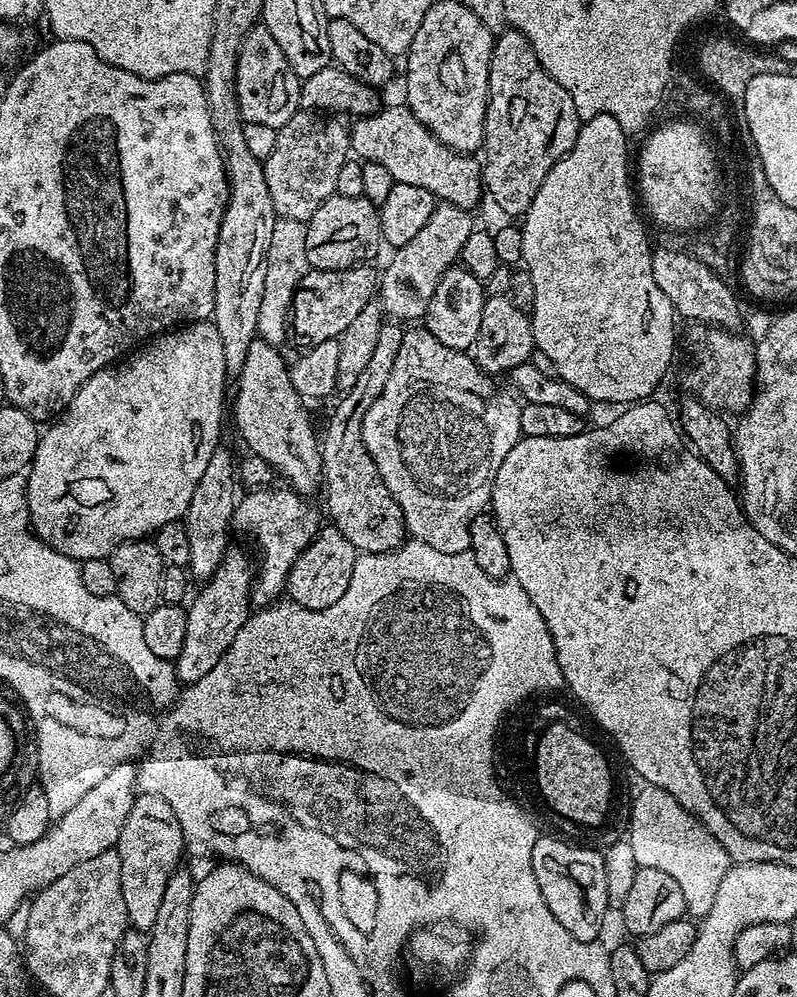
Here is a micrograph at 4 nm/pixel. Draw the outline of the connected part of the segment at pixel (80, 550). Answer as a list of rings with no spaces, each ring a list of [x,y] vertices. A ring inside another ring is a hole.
[[[208,320],[189,322],[175,330],[169,330],[145,343],[139,350],[133,351],[127,358],[98,370],[74,394],[67,408],[59,413],[57,424],[49,423],[43,429],[38,450],[26,472],[26,502],[28,503],[28,522],[32,525],[38,539],[58,552],[75,560],[90,558],[107,558],[112,551],[126,540],[143,540],[151,537],[166,522],[180,520],[186,514],[186,506],[190,506],[190,497],[194,495],[194,486],[198,486],[198,478],[206,470],[206,462],[210,462],[210,454],[221,443],[220,423],[226,420],[226,396],[224,400],[224,380],[229,379],[226,370],[226,354],[222,350],[222,337],[216,325]]]

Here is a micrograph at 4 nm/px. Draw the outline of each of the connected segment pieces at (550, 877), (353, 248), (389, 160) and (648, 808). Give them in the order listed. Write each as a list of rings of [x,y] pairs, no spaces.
[[[540,834],[534,842],[532,865],[542,898],[546,906],[550,906],[550,914],[554,914],[554,918],[558,918],[564,929],[578,938],[578,942],[599,941],[600,931],[604,928],[604,915],[610,912],[603,855],[592,848],[579,848],[568,840]]]
[[[364,195],[358,198],[332,196],[306,222],[306,258],[309,269],[346,270],[356,264],[371,261],[376,247],[381,247],[380,213],[377,205],[371,204]]]
[[[406,106],[381,107],[372,116],[359,117],[354,124],[350,128],[351,151],[361,161],[386,166],[395,183],[422,186],[422,190],[430,190],[437,201],[465,210],[475,209],[480,196],[482,200],[485,195],[481,161],[438,142],[438,138],[434,138],[434,134],[430,134]]]
[[[651,786],[641,789],[632,804],[632,825],[626,832],[630,846],[634,846],[634,858],[638,858],[641,868],[666,870],[682,890],[687,915],[702,918],[710,910],[718,885],[730,866],[724,847],[666,790]]]

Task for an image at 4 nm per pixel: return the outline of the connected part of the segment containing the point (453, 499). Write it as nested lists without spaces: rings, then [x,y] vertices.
[[[412,326],[405,331],[382,394],[378,394],[374,406],[362,418],[366,448],[378,466],[382,482],[386,482],[386,490],[390,490],[402,510],[407,535],[434,546],[434,550],[442,550],[442,554],[462,554],[471,549],[470,522],[489,507],[498,466],[522,438],[521,401],[511,391],[496,388],[492,380],[495,379],[482,371],[467,351],[442,346],[427,328]]]

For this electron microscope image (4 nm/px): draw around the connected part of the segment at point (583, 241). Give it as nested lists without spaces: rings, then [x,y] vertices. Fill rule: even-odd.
[[[598,114],[594,118],[583,121],[574,146],[552,167],[550,174],[546,174],[546,182],[542,182],[542,190],[538,190],[530,210],[522,217],[522,264],[534,282],[534,306],[530,315],[535,351],[546,354],[546,358],[554,362],[556,375],[570,382],[570,386],[582,390],[582,394],[586,394],[589,401],[601,400],[604,404],[620,404],[619,406],[631,406],[649,399],[653,395],[652,391],[663,382],[664,375],[672,364],[672,355],[676,352],[676,323],[678,323],[676,310],[670,298],[666,298],[666,294],[658,290],[658,282],[654,282],[653,249],[648,248],[648,236],[644,233],[644,224],[636,213],[635,202],[632,201],[633,185],[628,185],[628,140],[629,137],[622,130],[622,126],[618,126],[618,118],[610,114]]]

